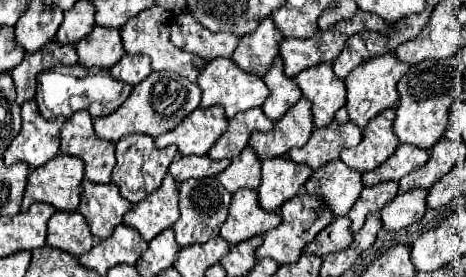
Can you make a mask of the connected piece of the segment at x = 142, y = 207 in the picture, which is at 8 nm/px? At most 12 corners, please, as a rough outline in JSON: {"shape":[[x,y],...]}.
{"shape":[[177,181],[157,191],[125,215],[145,241],[179,219]]}

